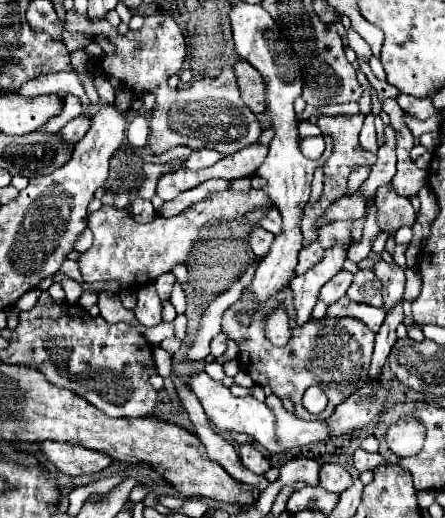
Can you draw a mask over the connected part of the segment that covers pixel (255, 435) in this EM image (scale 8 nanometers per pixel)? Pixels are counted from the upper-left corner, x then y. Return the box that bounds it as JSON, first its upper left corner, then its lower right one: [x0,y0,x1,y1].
[189,372,285,454]

